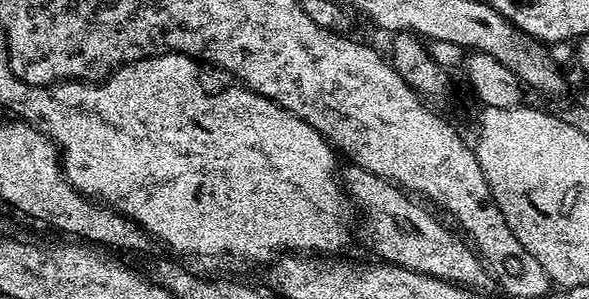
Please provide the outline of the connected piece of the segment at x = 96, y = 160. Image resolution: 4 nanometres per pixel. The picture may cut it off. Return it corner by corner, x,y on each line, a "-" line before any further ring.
179,52
146,56
144,60
122,64
117,71
100,82
62,80
56,84
30,87
25,101
19,106
19,112
28,123
39,129
48,140
53,141
61,157
61,170
76,192
82,192
84,196
133,220
144,232
148,232
156,243
158,240
159,243
166,244
174,252
170,252
174,257
180,258
198,274
233,274
236,268
245,268
248,264
268,265
282,254
344,253
341,251
349,244
349,227
352,224
354,227
355,212
348,195
343,191
339,168
337,172
338,157
329,141
319,135
310,124
288,112
286,108
280,108
273,100
237,82
224,84
216,71
200,66
205,67
194,57
182,56

